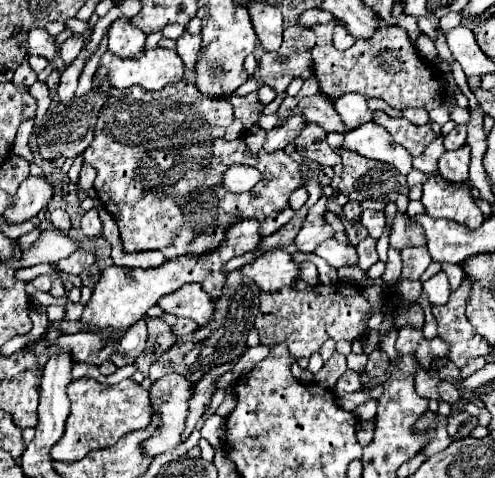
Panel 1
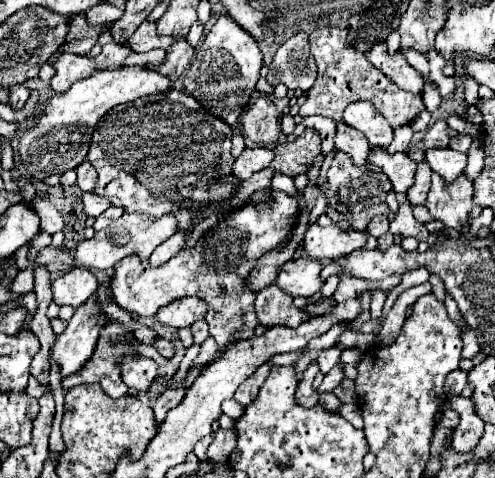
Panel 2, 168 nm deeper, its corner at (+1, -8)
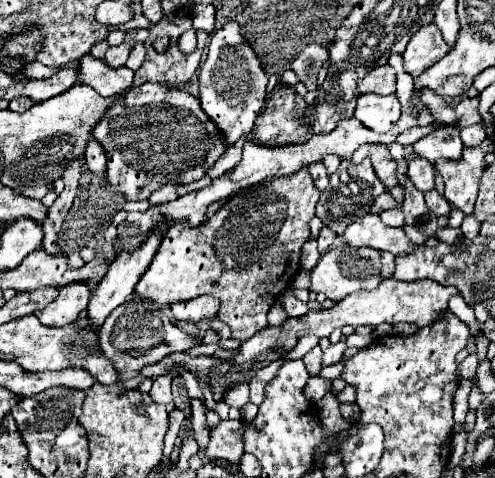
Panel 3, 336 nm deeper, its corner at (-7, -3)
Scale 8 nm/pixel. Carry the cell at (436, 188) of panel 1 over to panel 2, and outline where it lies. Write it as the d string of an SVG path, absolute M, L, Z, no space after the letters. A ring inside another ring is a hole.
M432 174L426 208L434 220L440 220L446 228L460 232L462 228L470 226L472 196L472 182L464 174L456 178L454 184L446 184L438 174Z

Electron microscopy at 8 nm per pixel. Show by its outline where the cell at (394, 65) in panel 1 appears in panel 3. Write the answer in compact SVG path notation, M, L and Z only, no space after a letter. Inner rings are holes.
M390 65L376 67L368 71L368 75L358 83L360 95L364 93L376 93L376 95L390 95L396 91L396 71Z

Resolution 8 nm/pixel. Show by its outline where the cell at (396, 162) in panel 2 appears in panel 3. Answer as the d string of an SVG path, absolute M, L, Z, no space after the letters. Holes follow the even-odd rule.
M420 157L410 159L410 163L408 163L408 177L424 193L430 191L430 189L434 189L434 179L436 179L434 165L428 163L426 159L420 159Z

